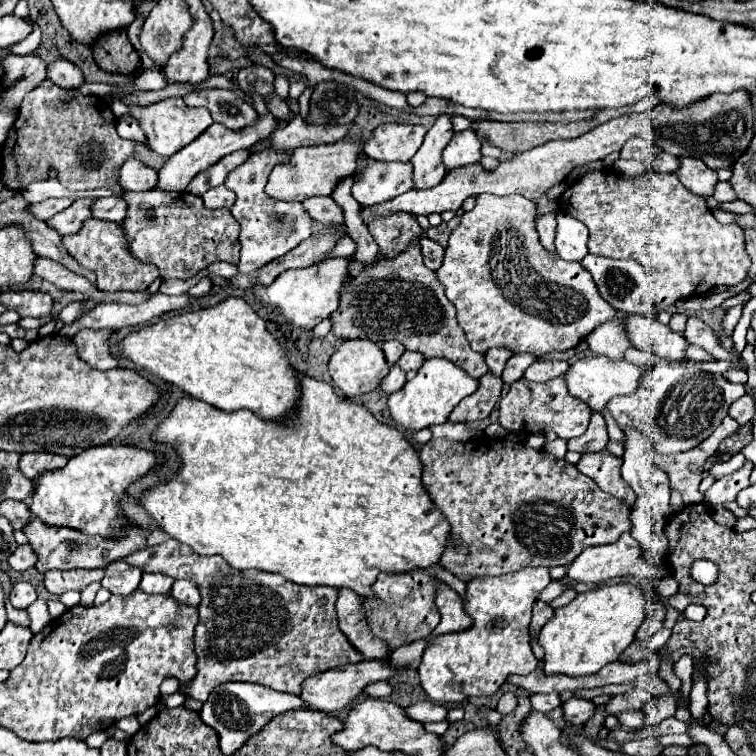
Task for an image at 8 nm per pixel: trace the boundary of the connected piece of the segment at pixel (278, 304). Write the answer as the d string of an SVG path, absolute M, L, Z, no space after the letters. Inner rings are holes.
M331 258L301 270L283 272L269 286L253 286L253 296L261 304L271 306L289 324L301 330L311 330L321 320L329 318L339 306L339 288L347 276L347 258Z

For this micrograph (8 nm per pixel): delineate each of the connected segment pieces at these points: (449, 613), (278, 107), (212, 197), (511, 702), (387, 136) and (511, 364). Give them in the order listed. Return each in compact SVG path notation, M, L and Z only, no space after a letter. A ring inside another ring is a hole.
M435 582L435 604L441 614L439 626L433 630L433 634L447 634L447 632L459 632L471 626L471 618L463 612L461 596L447 586L445 582Z
M277 94L269 96L267 108L269 108L269 112L271 112L275 118L281 118L281 120L293 120L293 112L289 112L287 102L281 100Z
M223 184L217 188L211 188L203 194L203 202L207 208L231 208L235 202L235 194L227 190Z
M505 692L505 694L501 696L499 704L497 704L497 710L505 716L505 714L509 714L511 710L515 710L515 706L517 706L517 698L515 698L515 694L513 694L513 692Z
M381 124L373 130L373 136L369 140L365 140L365 154L373 160L383 160L383 162L409 162L415 152L419 150L423 138L425 138L427 128L425 126L417 126L417 124Z
M515 354L515 356L511 356L511 358L507 360L507 364L505 364L505 370L502 372L502 381L505 382L507 386L511 386L513 382L521 380L523 374L525 374L525 370L527 370L527 366L531 366L533 360L535 360L535 358L533 358L533 356L527 356L527 354Z

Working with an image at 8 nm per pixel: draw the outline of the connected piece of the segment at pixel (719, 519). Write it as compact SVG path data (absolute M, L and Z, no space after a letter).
M722 505L714 506L712 509L712 518L719 525L733 527L736 522L736 517Z

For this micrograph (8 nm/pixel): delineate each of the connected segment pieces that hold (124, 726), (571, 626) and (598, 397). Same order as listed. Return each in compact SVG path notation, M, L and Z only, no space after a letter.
M130 716L127 718L123 718L115 723L115 726L111 726L107 732L109 732L109 736L113 736L113 730L119 726L119 729L126 732L128 735L133 736L136 732L138 732L141 728L139 721L136 716Z
M613 584L577 594L575 600L555 610L555 616L541 628L539 646L545 650L543 672L565 676L589 676L605 664L615 662L635 640L639 624L645 620L647 598L637 586Z
M585 356L585 358L579 358L575 364L569 366L569 370L563 374L565 378L565 384L567 384L567 390L573 398L579 398L583 400L585 404L589 404L593 410L599 410L605 418L609 418L607 410L605 410L605 404L613 398L613 396L619 396L619 394L633 394L643 372L645 372L647 366L635 366L627 360L619 360L619 362L613 362L605 356Z

